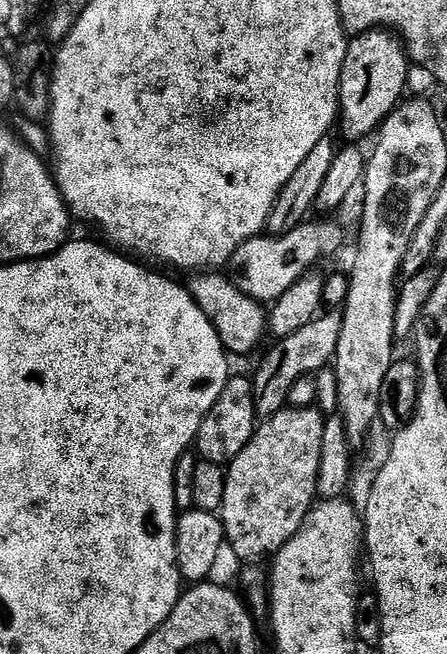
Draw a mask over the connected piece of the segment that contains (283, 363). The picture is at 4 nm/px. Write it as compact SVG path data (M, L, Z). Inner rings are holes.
M323 316L289 331L290 334L285 340L278 341L269 350L264 365L257 370L256 380L254 379L256 410L261 417L267 418L273 416L275 412L279 412L282 407L281 401L288 397L291 387L302 376L316 374L319 368L324 368L327 364L329 367L333 363L340 337L341 321L337 317L335 320L332 316Z

